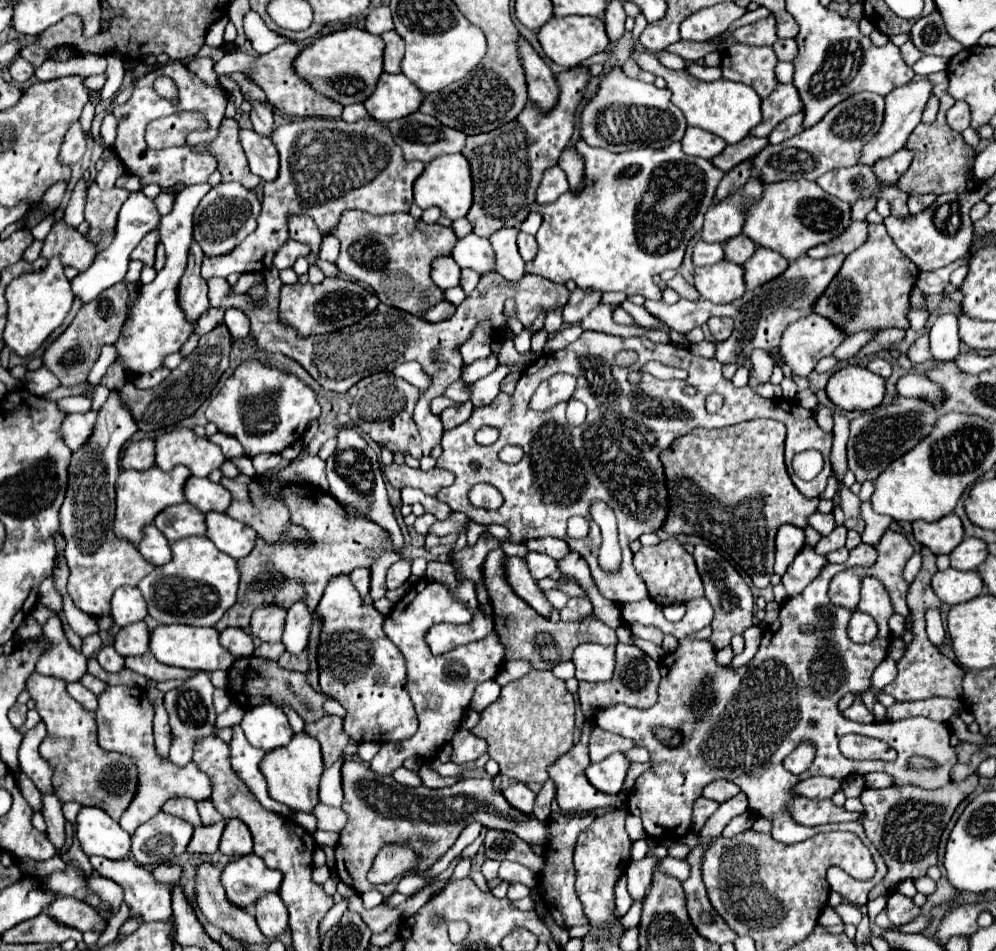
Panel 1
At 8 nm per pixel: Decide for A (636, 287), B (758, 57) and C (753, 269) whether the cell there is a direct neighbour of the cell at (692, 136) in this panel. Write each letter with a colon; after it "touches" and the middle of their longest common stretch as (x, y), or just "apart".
A: touches (691, 155)
B: apart
C: apart

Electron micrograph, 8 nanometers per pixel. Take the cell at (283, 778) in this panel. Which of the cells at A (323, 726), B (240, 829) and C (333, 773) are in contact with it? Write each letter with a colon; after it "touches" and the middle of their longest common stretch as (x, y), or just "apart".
A: touches (319, 745)
B: apart
C: touches (318, 785)

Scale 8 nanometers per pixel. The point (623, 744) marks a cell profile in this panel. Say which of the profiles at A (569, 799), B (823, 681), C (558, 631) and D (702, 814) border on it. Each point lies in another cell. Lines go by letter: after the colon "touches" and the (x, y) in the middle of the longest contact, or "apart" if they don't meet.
A: touches (588, 745)
B: touches (616, 733)
C: apart
D: apart

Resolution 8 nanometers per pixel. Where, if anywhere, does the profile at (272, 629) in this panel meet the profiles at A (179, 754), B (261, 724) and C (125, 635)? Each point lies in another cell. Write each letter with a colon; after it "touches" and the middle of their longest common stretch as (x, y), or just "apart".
A: apart
B: apart
C: apart

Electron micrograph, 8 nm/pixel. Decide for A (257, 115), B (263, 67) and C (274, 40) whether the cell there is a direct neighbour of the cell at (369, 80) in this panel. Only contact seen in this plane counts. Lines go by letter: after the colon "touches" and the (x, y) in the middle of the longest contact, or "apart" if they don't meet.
A: apart
B: touches (308, 83)
C: apart

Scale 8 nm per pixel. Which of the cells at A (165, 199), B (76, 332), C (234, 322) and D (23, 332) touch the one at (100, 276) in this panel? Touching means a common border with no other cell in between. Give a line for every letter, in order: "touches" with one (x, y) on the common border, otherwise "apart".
A: touches (156, 207)
B: touches (101, 292)
C: apart
D: touches (71, 289)

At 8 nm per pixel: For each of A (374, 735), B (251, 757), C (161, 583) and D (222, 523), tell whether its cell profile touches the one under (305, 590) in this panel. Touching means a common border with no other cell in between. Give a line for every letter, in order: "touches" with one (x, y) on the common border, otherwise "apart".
A: touches (327, 586)
B: apart
C: touches (236, 593)
D: touches (251, 548)

